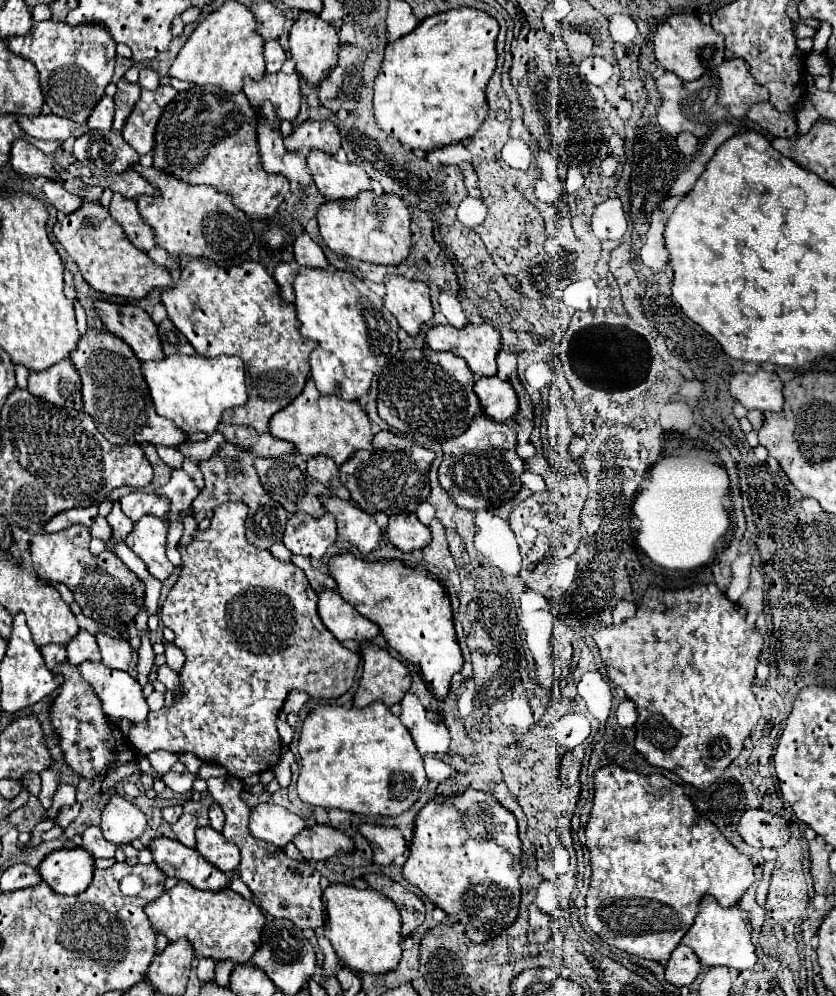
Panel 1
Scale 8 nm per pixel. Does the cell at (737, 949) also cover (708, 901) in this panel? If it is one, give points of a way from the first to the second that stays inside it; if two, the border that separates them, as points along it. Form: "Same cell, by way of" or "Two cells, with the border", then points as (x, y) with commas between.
Same cell, by way of (719, 925)

